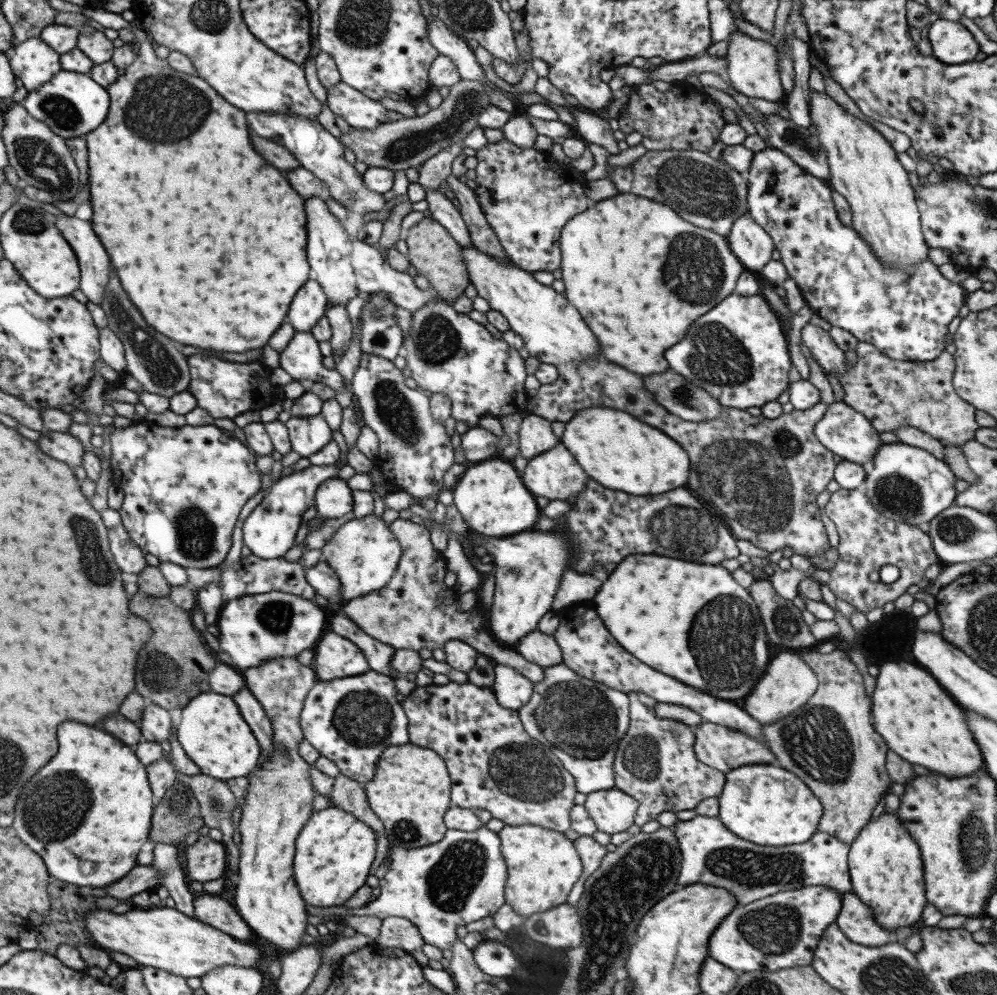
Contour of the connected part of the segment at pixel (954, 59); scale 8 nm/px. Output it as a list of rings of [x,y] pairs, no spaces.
[[[934,17],[926,29],[926,35],[933,50],[933,56],[946,64],[964,64],[975,60],[980,52],[979,42],[962,26],[960,21],[950,22]]]

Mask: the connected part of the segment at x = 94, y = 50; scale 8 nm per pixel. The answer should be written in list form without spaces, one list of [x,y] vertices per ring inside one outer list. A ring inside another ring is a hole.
[[[91,25],[78,27],[79,35],[77,47],[95,64],[102,64],[111,60],[114,45],[102,31]]]

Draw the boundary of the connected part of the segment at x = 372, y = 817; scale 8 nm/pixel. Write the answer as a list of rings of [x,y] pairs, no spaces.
[[[338,775],[334,778],[331,792],[328,794],[331,806],[345,810],[365,822],[378,834],[378,854],[372,863],[372,868],[368,873],[375,875],[377,869],[383,865],[386,856],[389,854],[390,842],[384,834],[384,826],[380,818],[376,818],[376,813],[370,810],[370,805],[365,793],[365,788],[356,780],[348,778],[346,775]]]

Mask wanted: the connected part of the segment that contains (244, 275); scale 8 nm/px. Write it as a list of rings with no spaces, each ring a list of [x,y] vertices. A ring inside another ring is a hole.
[[[142,42],[140,45],[139,53],[135,56],[133,63],[128,65],[123,71],[121,71],[116,82],[113,82],[106,90],[109,92],[111,100],[108,118],[104,120],[104,124],[100,128],[96,128],[94,132],[88,133],[86,140],[88,140],[88,166],[90,166],[90,194],[92,194],[92,210],[94,210],[94,216],[92,216],[92,228],[96,230],[96,236],[102,240],[106,252],[110,254],[110,260],[112,260],[112,266],[116,268],[116,274],[128,294],[128,298],[132,300],[132,304],[140,310],[140,314],[144,316],[144,320],[156,328],[160,334],[172,338],[172,340],[178,340],[180,344],[186,344],[186,346],[196,346],[196,348],[202,348],[202,350],[212,350],[212,352],[248,352],[248,350],[254,350],[254,348],[262,348],[268,344],[270,336],[280,328],[280,324],[284,322],[286,314],[288,314],[288,306],[296,294],[296,290],[300,290],[300,286],[304,286],[304,282],[312,277],[310,272],[311,268],[308,268],[309,262],[306,262],[306,218],[303,196],[292,189],[290,181],[286,180],[280,170],[276,170],[274,166],[270,166],[250,144],[250,134],[248,134],[248,126],[246,126],[246,114],[244,110],[234,108],[232,104],[226,102],[223,96],[218,94],[217,90],[214,90],[212,86],[206,84],[203,78],[200,78],[197,74],[184,74],[174,70],[169,66],[167,59],[160,59],[154,50],[156,45],[152,42]]]

